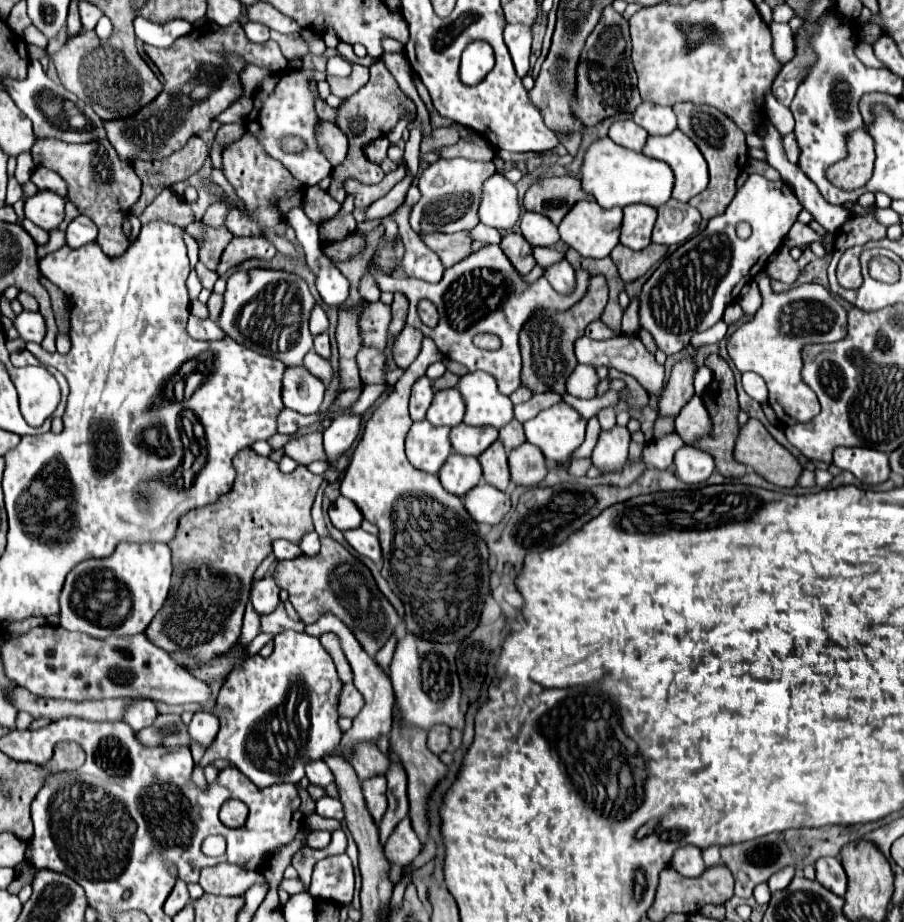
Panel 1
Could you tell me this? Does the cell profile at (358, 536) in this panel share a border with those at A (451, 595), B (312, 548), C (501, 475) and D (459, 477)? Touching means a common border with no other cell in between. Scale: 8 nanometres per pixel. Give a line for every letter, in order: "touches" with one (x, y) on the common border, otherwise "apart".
A: touches (380, 549)
B: apart
C: apart
D: apart

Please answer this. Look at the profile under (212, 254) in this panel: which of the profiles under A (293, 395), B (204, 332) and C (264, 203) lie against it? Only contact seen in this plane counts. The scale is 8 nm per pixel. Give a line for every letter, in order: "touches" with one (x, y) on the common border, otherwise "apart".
A: apart
B: apart
C: touches (227, 230)

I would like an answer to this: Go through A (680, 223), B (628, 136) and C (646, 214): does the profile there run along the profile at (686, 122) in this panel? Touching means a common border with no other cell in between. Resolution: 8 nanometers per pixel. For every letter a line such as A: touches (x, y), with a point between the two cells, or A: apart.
A: touches (695, 208)
B: apart
C: apart

